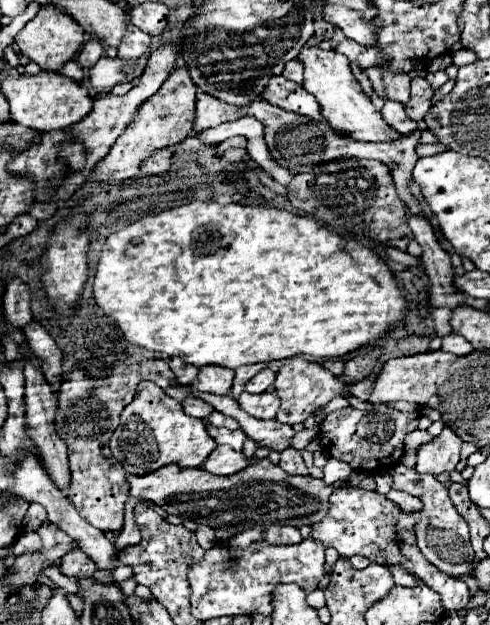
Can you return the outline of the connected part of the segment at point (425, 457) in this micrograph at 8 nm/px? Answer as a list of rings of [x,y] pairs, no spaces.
[[[443,428],[439,436],[435,436],[431,442],[419,446],[417,450],[417,472],[421,474],[441,474],[441,472],[451,472],[455,470],[459,462],[459,448],[461,448],[461,438],[451,430]]]

